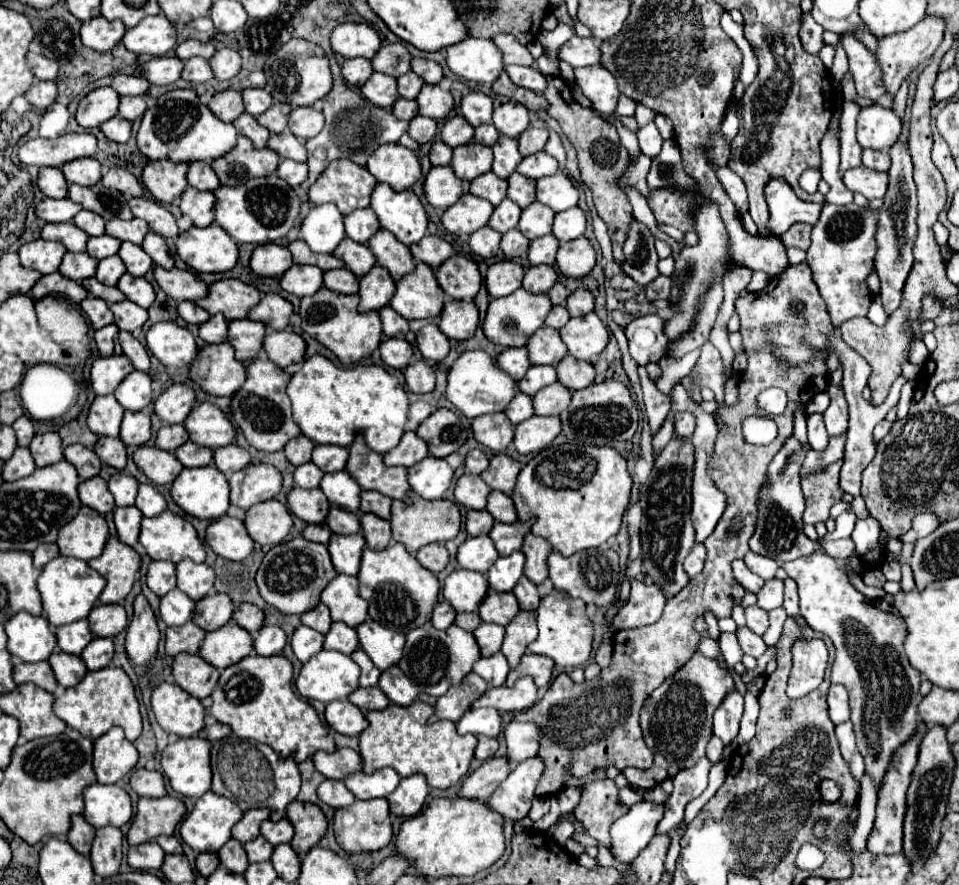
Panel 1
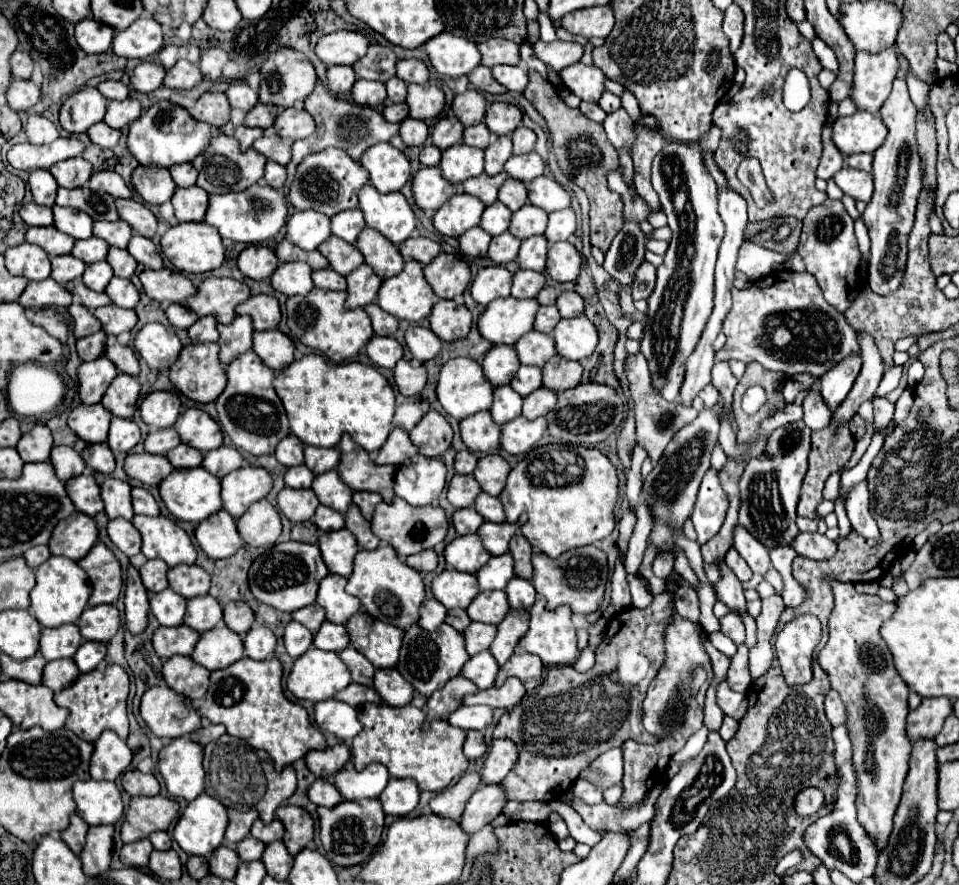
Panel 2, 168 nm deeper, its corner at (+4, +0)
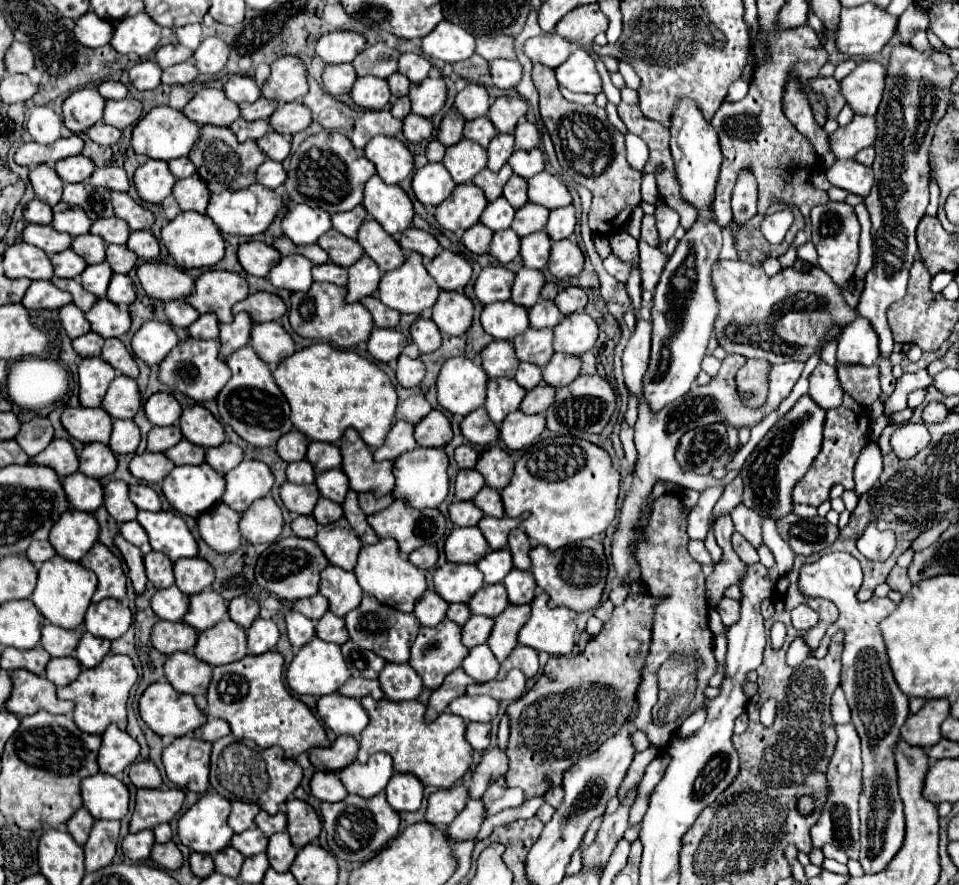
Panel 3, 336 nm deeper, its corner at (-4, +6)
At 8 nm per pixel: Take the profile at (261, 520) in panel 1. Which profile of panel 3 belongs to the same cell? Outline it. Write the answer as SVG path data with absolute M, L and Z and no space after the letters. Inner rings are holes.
M271 496L255 500L243 514L239 522L243 538L251 544L275 542L283 530L283 514Z

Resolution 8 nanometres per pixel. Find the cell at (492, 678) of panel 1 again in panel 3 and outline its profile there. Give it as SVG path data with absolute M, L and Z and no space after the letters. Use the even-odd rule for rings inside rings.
M481 644L469 652L469 656L463 660L461 666L473 680L477 682L489 682L497 678L499 672L499 660L493 656L489 644Z

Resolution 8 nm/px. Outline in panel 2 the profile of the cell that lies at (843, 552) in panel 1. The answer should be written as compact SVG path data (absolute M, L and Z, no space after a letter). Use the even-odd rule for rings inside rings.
M799 532L797 538L793 538L791 548L803 558L827 560L827 558L831 558L835 554L837 542L829 540L825 534L819 534L819 532L813 532L813 534Z

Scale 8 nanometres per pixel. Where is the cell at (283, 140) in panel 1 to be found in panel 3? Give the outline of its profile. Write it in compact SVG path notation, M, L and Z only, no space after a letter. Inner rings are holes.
M273 130L265 134L261 140L257 140L257 144L271 160L277 160L277 162L283 162L291 152L291 140Z

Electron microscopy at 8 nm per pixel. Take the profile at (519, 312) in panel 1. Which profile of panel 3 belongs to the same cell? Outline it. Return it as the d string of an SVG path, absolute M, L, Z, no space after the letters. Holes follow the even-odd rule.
M511 300L495 302L485 306L481 314L481 324L487 334L497 340L513 340L529 328L529 312Z

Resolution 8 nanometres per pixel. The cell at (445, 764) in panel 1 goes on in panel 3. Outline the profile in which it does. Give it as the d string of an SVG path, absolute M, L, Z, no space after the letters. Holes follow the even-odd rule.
M361 698L363 708L369 714L369 724L361 732L361 748L359 748L359 762L365 764L365 760L371 754L387 752L393 758L393 768L397 772L411 772L415 774L425 786L437 786L437 788L451 788L471 766L473 758L469 748L469 742L465 740L465 720L451 712L443 712L435 722L425 722L425 706L415 702L389 702L389 700L373 700L373 698Z

